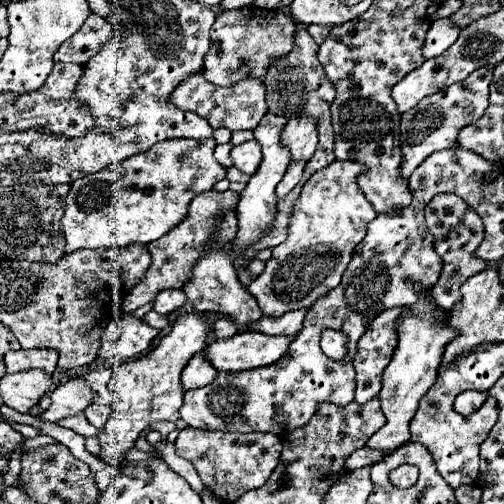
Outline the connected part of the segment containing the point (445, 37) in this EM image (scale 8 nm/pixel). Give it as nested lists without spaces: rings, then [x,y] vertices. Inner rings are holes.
[[[451,18],[435,20],[429,28],[429,32],[427,32],[423,56],[425,58],[435,58],[435,56],[443,54],[459,38],[459,32],[461,32],[461,28]]]

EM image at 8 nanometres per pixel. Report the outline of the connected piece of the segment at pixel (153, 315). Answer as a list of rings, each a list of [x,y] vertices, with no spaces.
[[[151,310],[149,314],[145,314],[145,316],[143,316],[143,320],[145,320],[149,326],[157,328],[157,330],[161,330],[161,328],[165,328],[165,326],[169,324],[169,318],[167,318],[167,316],[161,316],[161,314],[157,314],[155,310]]]

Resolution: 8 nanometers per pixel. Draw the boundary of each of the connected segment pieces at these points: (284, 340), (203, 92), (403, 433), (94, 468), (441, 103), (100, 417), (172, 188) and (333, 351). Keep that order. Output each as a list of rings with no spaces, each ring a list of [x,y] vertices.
[[[239,332],[207,346],[207,358],[219,372],[241,372],[271,366],[287,354],[293,336],[269,336],[263,332]]]
[[[197,72],[197,74],[189,76],[183,84],[177,86],[171,100],[173,100],[173,104],[177,104],[177,108],[199,114],[213,128],[223,126],[223,128],[229,128],[231,132],[235,132],[235,130],[253,130],[259,124],[259,120],[269,112],[265,94],[267,94],[267,88],[261,78],[249,78],[249,80],[241,80],[241,84],[235,84],[231,88],[219,88],[219,86],[213,86],[211,82],[207,82],[201,72]]]
[[[425,290],[421,298],[403,308],[401,318],[397,320],[397,348],[383,372],[383,388],[379,392],[381,408],[387,416],[387,424],[369,438],[369,448],[377,448],[383,452],[393,452],[401,444],[409,442],[409,422],[417,412],[419,398],[435,384],[437,370],[445,352],[445,344],[457,338],[459,332],[449,328],[449,312],[439,308],[433,300],[433,292]]]
[[[99,460],[99,462],[87,462],[87,466],[89,466],[91,472],[95,474],[95,482],[97,482],[99,492],[107,490],[107,486],[113,482],[113,478],[115,478],[117,472],[119,472],[119,468],[113,468],[113,466],[109,466],[109,464],[103,464],[103,460]]]
[[[479,68],[477,72],[469,74],[463,82],[457,82],[433,96],[425,96],[413,110],[405,112],[401,118],[401,150],[403,150],[403,164],[401,174],[407,178],[427,156],[437,150],[453,148],[457,144],[459,130],[479,120],[489,106],[489,84],[493,78],[491,68]]]
[[[93,404],[85,410],[85,418],[95,428],[103,428],[103,422],[109,418],[109,414],[111,414],[111,406],[101,406],[101,404]]]
[[[213,138],[207,140],[165,140],[157,142],[149,150],[135,154],[123,162],[111,164],[101,172],[89,174],[81,180],[75,180],[71,184],[71,190],[67,194],[67,208],[63,216],[63,234],[65,234],[65,252],[75,252],[79,248],[111,248],[119,246],[125,248],[125,244],[137,242],[137,244],[149,244],[163,234],[167,234],[175,224],[179,224],[189,210],[189,202],[207,190],[211,190],[219,180],[225,178],[225,168],[215,160],[213,150],[217,142]]]
[[[325,330],[323,336],[321,336],[321,348],[331,358],[343,358],[343,354],[347,350],[345,334],[343,332],[333,332],[333,330]]]

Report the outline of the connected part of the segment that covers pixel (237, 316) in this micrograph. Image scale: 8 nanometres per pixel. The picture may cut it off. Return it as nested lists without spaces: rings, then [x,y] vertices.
[[[209,248],[203,254],[203,258],[197,262],[197,268],[193,268],[193,280],[189,284],[185,284],[183,292],[187,294],[187,298],[195,310],[231,316],[233,322],[243,328],[249,328],[251,324],[259,322],[259,318],[263,316],[257,298],[253,298],[247,292],[247,288],[241,286],[237,274],[235,274],[235,268],[229,262],[229,256],[221,248]]]

